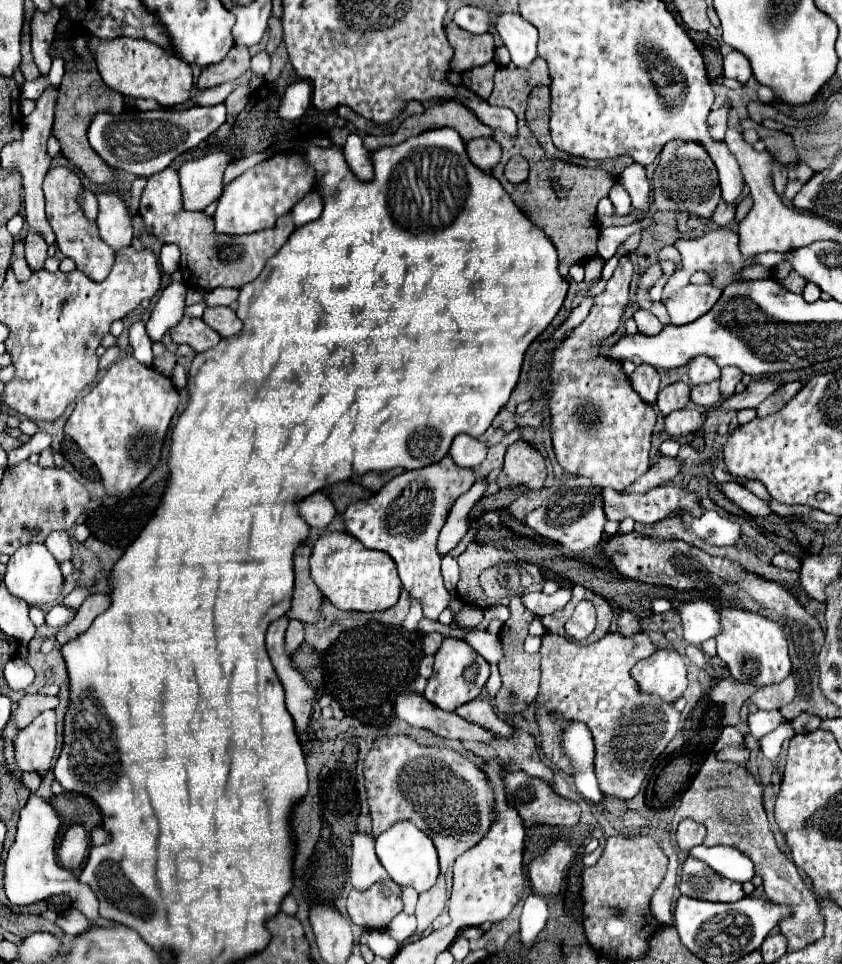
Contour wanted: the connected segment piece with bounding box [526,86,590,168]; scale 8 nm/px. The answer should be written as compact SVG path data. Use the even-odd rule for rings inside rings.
M534 88L534 92L530 92L528 98L528 110L526 110L526 122L528 128L532 130L532 134L538 138L538 142L542 144L542 148L552 156L552 158L560 158L560 160L570 160L574 164L580 166L588 166L590 168L590 160L584 158L568 158L568 154L564 154L562 150L554 150L554 144L550 140L550 130L548 130L548 116L550 116L550 92L548 88Z

